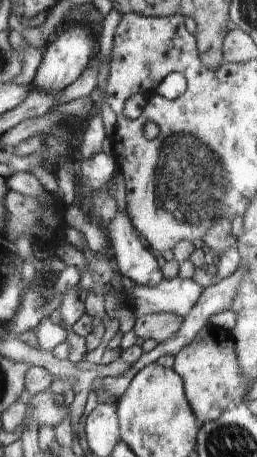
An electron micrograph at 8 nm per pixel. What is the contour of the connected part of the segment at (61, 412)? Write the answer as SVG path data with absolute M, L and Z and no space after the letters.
M51 391L36 393L27 405L27 413L25 414L23 424L46 424L55 427L58 422L68 418L69 409L67 404L57 406Z

